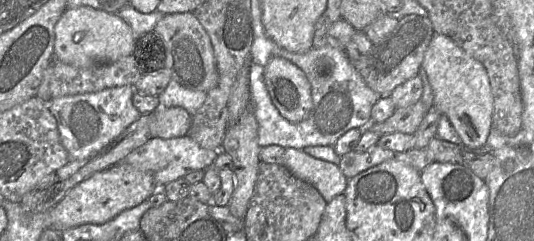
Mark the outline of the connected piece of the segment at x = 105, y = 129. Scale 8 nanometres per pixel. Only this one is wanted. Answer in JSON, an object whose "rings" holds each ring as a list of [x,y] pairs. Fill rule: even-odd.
{"rings":[[[126,85],[53,98],[47,103],[49,111],[56,119],[61,143],[70,161],[85,159],[99,151],[141,116],[132,103],[134,91],[132,86]]]}

